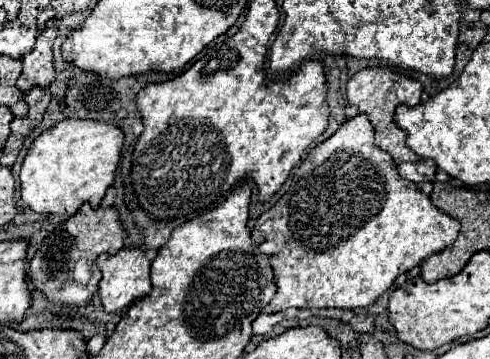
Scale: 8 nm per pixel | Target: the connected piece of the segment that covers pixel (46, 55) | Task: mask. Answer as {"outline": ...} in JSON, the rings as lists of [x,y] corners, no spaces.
{"outline":[[[55,19],[47,21],[45,29],[37,35],[37,41],[29,53],[23,55],[23,73],[17,81],[17,87],[27,93],[33,85],[49,87],[49,83],[55,79],[53,69],[53,41],[57,35]]]}

